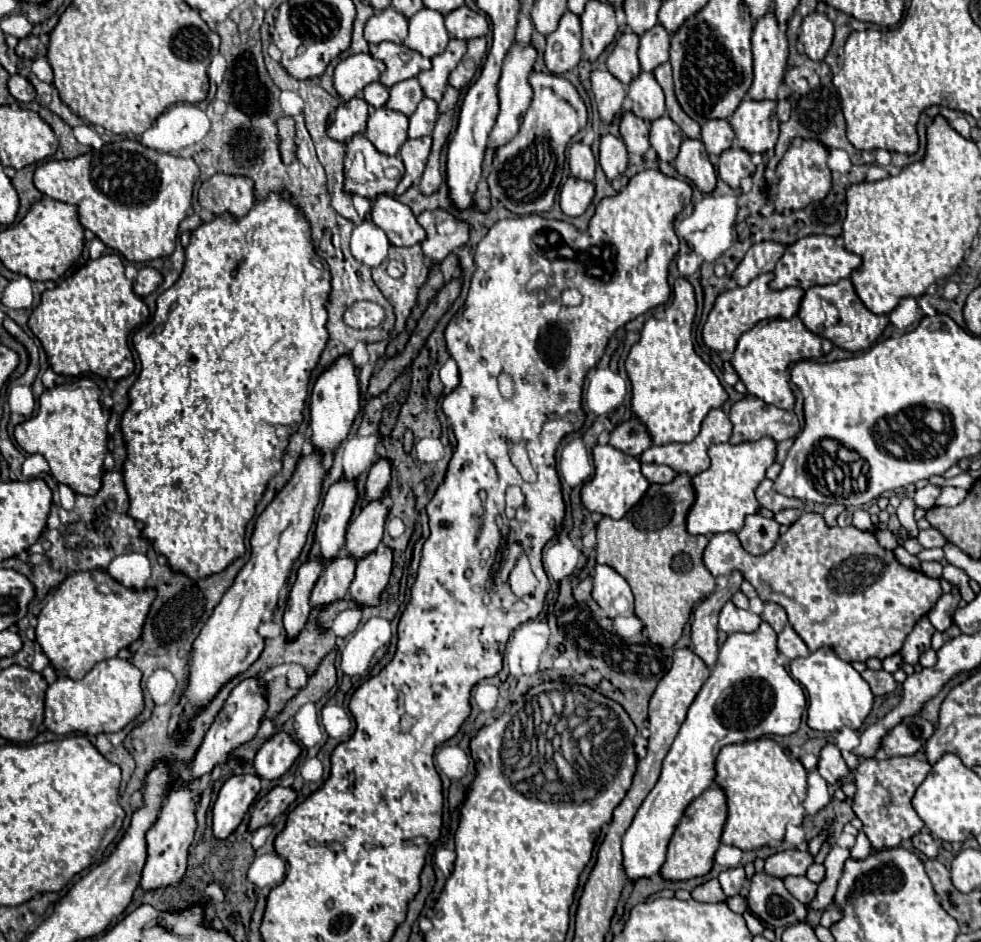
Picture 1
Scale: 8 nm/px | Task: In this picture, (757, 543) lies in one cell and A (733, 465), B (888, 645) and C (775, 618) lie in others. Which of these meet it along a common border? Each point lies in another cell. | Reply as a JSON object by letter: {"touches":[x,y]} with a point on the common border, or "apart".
{"A":{"touches":[744,521]},"B":{"touches":[752,553]},"C":"apart"}

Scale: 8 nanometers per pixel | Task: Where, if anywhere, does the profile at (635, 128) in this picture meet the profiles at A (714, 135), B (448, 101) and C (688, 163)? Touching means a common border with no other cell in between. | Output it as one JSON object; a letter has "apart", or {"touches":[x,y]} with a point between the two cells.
{"A":"apart","B":"apart","C":"apart"}

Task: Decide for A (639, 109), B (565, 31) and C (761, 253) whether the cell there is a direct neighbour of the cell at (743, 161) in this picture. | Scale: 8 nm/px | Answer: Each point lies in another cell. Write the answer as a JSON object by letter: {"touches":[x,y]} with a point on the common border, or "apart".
{"A":"apart","B":"apart","C":"apart"}

